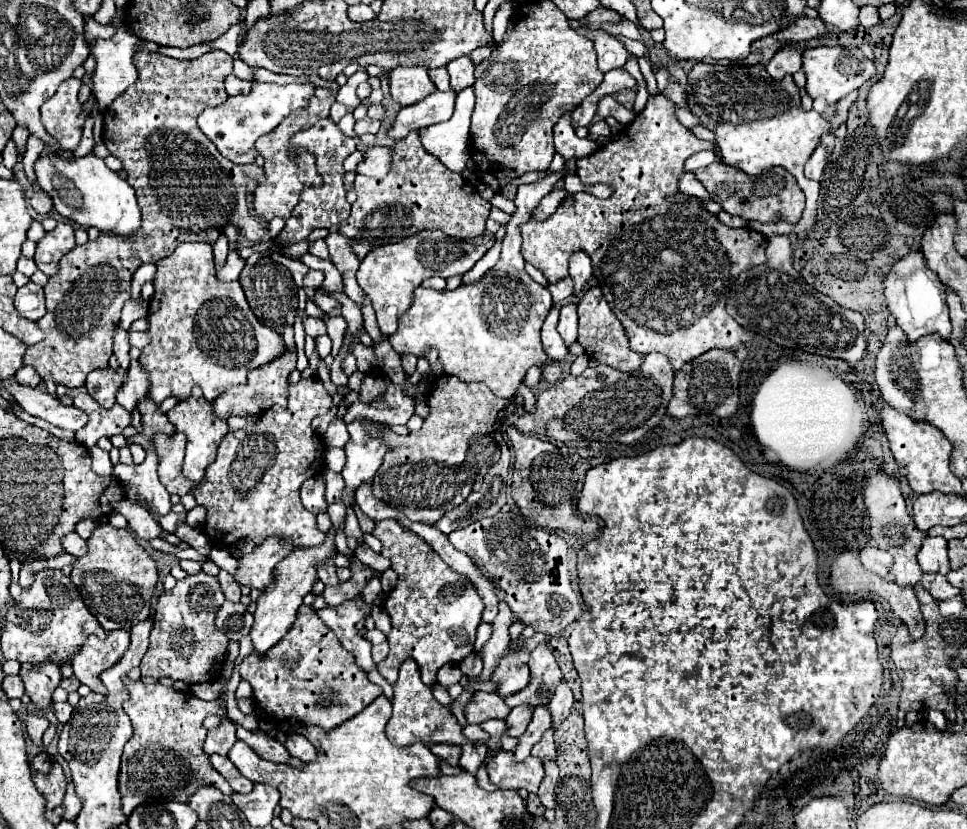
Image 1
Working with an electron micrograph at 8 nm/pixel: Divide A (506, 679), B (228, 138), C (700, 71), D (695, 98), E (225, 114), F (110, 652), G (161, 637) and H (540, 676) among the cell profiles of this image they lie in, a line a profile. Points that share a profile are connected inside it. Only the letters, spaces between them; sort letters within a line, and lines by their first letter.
A
B E
C D
F
G
H

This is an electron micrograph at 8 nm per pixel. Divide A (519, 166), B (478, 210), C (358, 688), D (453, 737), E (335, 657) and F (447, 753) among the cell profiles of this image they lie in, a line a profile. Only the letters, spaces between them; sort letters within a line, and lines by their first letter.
A
B
C E
D
F

